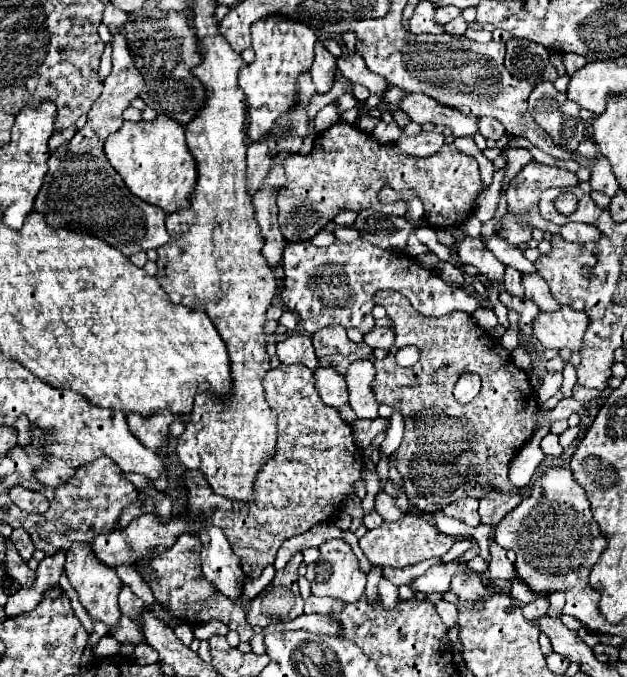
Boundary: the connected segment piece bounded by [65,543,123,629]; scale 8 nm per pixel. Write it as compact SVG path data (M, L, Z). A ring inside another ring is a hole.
M73 543L71 545L71 549L67 551L65 573L67 573L73 589L79 593L79 601L87 609L89 617L93 621L103 621L109 629L115 627L119 623L119 617L121 617L117 595L119 595L123 583L117 577L115 569L111 569L105 563L99 563L99 559L95 559L95 553L91 551L91 543Z

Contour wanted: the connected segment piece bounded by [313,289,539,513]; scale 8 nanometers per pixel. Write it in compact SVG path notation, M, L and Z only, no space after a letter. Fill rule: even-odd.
M383 289L375 293L375 303L383 305L387 309L387 315L395 323L395 343L391 347L391 353L387 359L379 361L373 355L373 349L365 343L353 343L345 335L345 327L323 327L313 335L313 347L319 357L321 365L333 367L339 375L345 377L347 367L355 361L369 359L377 373L371 383L373 395L379 405L391 405L397 409L405 419L405 437L403 443L395 455L395 469L405 479L405 495L409 501L423 513L435 513L453 503L461 497L475 497L483 499L491 491L501 493L519 493L515 485L509 483L509 463L519 453L519 449L531 439L535 431L535 411L539 411L539 403L535 397L535 391L529 383L529 377L523 369L515 367L511 353L499 343L497 337L489 337L485 329L481 329L469 313L453 311L445 317L431 319L419 315L407 297L403 297L397 291ZM405 345L415 345L421 351L421 357L411 367L401 367L395 361L397 349ZM461 373L477 373L483 381L483 387L479 391L479 397L475 397L471 403L457 403L453 397L453 385L457 383ZM457 467L467 467L467 471L459 473Z

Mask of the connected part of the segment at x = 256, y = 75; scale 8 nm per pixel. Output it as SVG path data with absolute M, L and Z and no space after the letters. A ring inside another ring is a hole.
M277 15L255 23L251 27L251 35L255 61L239 71L239 87L247 97L247 135L253 143L255 139L263 139L263 135L275 127L275 119L279 119L279 115L283 115L283 111L295 103L295 79L299 77L299 71L311 71L317 35L305 23L295 23Z

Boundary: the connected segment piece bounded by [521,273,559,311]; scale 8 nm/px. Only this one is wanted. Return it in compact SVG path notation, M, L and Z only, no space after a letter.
M539 273L523 275L521 281L523 281L523 287L525 287L525 297L533 299L539 305L541 311L555 311L555 309L559 309L559 303L549 293L547 281L543 281L543 277Z

